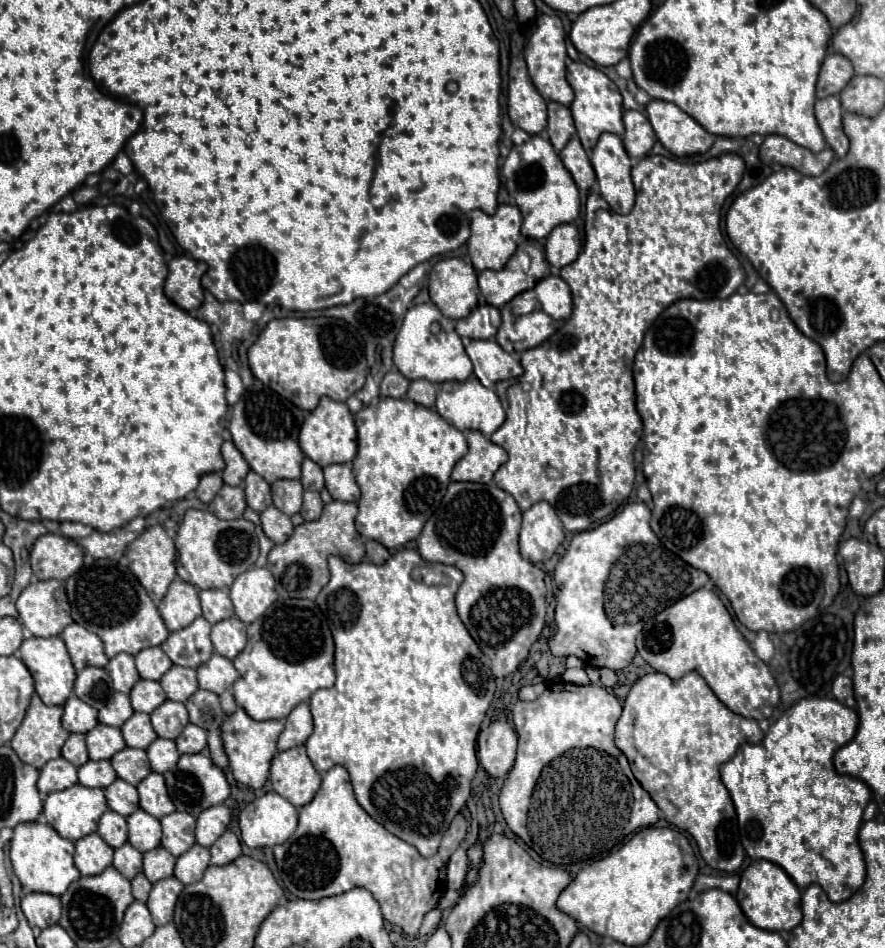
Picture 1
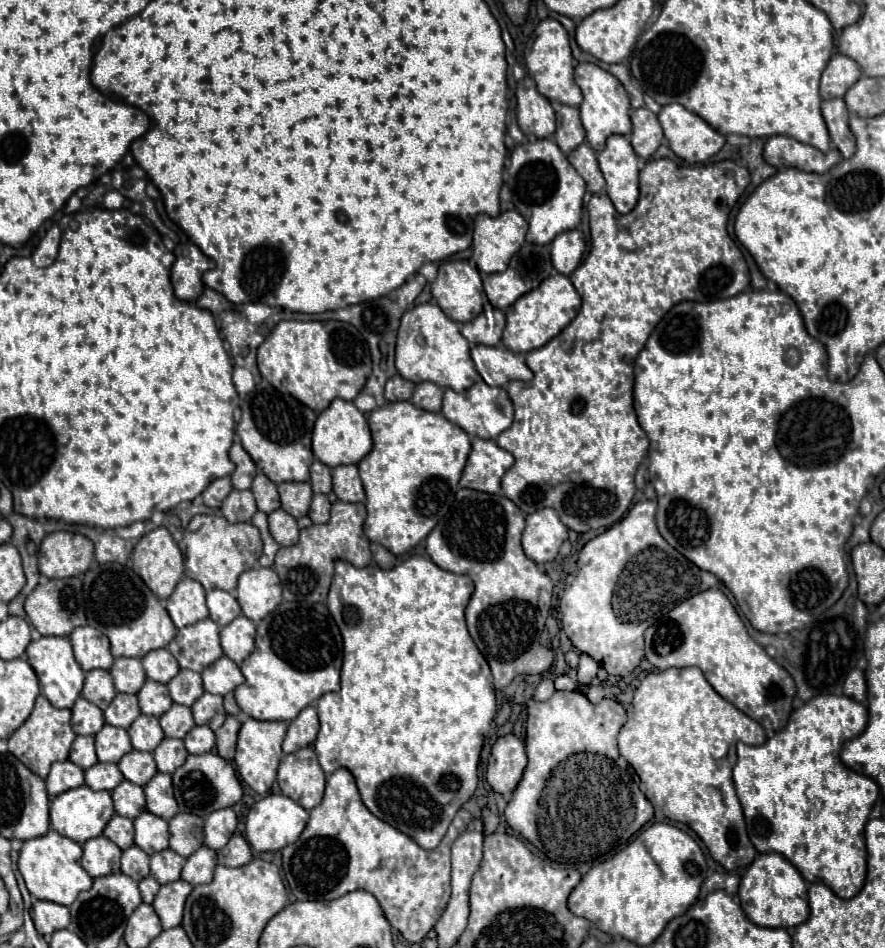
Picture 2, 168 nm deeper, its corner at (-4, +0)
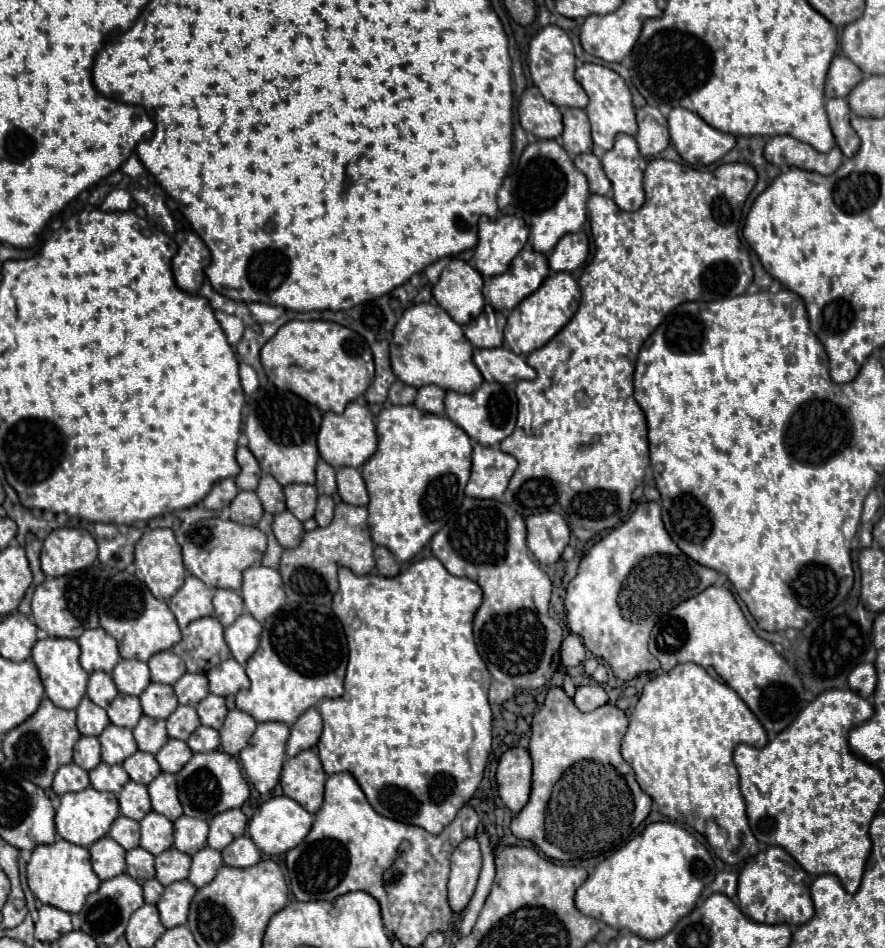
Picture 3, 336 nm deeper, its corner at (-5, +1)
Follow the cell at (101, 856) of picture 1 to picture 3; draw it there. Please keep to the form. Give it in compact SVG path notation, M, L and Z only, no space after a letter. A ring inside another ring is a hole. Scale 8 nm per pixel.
M104 836L104 838L96 840L88 850L92 856L90 858L92 868L100 880L110 880L110 878L126 872L126 864L124 864L126 850L116 840Z

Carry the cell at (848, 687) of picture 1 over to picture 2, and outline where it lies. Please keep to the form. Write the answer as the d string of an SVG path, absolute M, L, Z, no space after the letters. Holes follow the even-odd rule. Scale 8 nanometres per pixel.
M853 669L845 683L843 683L843 693L859 703L865 703L867 701L867 683L865 683L865 675L861 669Z

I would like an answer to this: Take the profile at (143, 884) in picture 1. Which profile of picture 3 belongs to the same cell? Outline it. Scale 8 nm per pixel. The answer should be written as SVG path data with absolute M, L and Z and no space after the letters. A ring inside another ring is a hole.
M150 878L148 882L144 882L144 900L148 904L156 904L158 898L160 898L160 894L162 894L162 890L164 890L162 884L156 878Z

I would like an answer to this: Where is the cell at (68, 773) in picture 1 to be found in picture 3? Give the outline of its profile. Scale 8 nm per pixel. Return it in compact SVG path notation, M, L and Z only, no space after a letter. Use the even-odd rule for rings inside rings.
M70 762L66 766L62 766L56 776L54 776L54 782L52 782L52 790L62 796L66 792L78 792L78 790L84 790L90 786L90 780L88 780L88 772L84 768L80 768L78 764Z

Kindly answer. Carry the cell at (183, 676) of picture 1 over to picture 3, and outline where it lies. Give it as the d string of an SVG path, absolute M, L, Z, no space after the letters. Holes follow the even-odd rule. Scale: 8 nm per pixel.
M186 672L174 684L174 692L176 692L176 698L178 698L180 704L198 706L198 702L208 696L208 680L206 680L204 674L190 674L190 672Z

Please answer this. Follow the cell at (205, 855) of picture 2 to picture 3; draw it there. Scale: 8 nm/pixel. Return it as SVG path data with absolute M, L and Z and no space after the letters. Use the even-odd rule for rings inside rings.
M204 846L202 850L198 850L194 856L192 856L192 866L190 866L190 874L188 874L188 880L196 886L196 888L202 888L204 884L208 884L218 868L222 866L222 856L218 850L212 850L208 846Z

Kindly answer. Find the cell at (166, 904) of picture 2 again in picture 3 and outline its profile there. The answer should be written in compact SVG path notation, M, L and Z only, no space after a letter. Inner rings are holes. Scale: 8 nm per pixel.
M188 880L172 882L170 886L164 888L164 894L156 906L160 912L160 920L166 928L186 924L190 900L194 894L196 894L196 886L192 886Z

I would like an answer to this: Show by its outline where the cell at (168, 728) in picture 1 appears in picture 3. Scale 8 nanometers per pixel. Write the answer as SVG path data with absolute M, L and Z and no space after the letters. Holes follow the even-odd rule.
M178 706L166 718L166 730L170 738L188 740L188 736L200 726L200 718L192 706Z

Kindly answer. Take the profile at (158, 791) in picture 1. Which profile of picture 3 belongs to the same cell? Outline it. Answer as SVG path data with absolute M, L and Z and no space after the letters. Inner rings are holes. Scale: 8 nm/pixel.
M158 774L158 778L148 784L148 792L154 812L166 816L168 820L176 820L178 816L182 816L182 806L176 790L176 774Z

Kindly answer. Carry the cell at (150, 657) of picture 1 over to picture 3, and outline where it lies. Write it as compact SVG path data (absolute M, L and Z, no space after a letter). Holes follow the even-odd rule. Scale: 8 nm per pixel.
M170 650L154 654L148 660L148 668L152 674L152 682L162 682L162 684L174 684L186 672L182 658Z

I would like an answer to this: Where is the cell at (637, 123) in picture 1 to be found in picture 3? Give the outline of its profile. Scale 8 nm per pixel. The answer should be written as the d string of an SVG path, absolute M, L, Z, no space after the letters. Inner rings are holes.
M642 106L636 110L638 120L638 150L642 156L654 156L662 152L670 144L666 118L660 114L656 106Z

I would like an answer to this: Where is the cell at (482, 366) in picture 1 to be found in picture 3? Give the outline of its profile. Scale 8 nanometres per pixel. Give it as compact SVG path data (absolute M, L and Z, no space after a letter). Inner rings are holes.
M500 346L492 350L476 350L474 364L482 372L486 382L510 384L518 380L534 380L536 370L526 364L524 356L514 354L512 350Z

